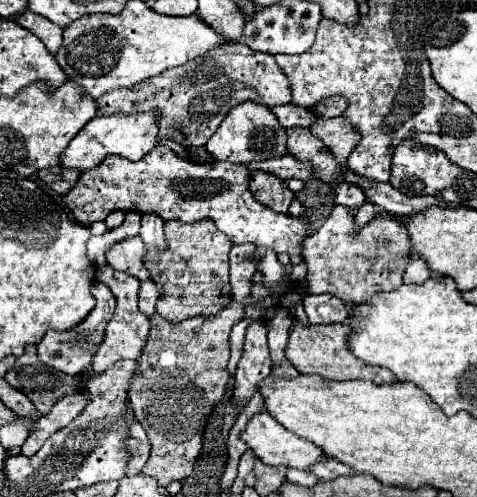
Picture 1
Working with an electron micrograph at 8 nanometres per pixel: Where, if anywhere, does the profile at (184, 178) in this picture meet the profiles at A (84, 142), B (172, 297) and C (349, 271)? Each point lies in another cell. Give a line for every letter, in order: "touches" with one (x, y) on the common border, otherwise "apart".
A: touches (122, 157)
B: touches (201, 221)
C: touches (302, 246)

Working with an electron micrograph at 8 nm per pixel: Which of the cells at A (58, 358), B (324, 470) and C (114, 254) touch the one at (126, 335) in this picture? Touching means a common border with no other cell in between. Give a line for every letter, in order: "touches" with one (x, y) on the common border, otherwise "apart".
A: touches (110, 318)
B: apart
C: touches (124, 271)

